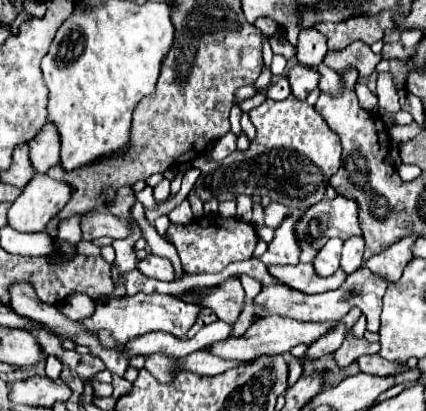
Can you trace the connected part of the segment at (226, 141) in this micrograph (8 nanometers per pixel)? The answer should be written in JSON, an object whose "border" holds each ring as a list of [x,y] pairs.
{"border":[[[227,132],[223,138],[217,140],[215,148],[213,148],[207,156],[213,158],[213,160],[223,160],[223,158],[227,158],[231,152],[235,152],[235,144],[237,144],[237,136],[235,136],[233,132]]]}

